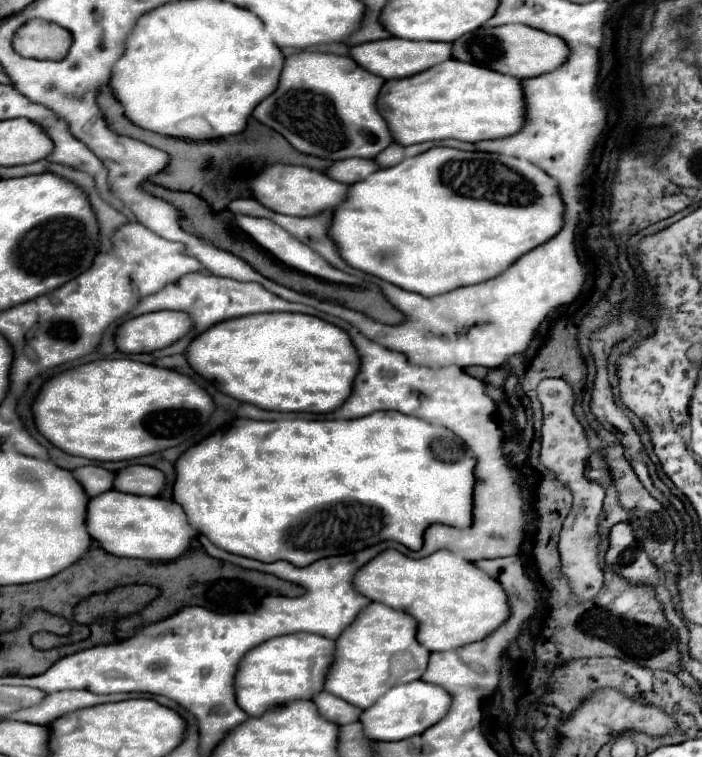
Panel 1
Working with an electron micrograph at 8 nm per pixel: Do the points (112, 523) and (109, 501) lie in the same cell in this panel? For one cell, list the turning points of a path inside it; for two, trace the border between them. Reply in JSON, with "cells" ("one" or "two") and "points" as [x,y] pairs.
{"cells":"one","points":[[95,508]]}

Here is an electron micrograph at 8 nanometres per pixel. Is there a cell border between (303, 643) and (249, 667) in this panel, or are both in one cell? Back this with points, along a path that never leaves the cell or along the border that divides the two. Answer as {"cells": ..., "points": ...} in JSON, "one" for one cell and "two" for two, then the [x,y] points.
{"cells":"one","points":[[278,657],[249,660]]}

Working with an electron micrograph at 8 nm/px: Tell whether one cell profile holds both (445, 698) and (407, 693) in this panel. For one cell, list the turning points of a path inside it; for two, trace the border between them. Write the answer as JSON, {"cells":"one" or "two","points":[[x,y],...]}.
{"cells":"one","points":[[426,694]]}

